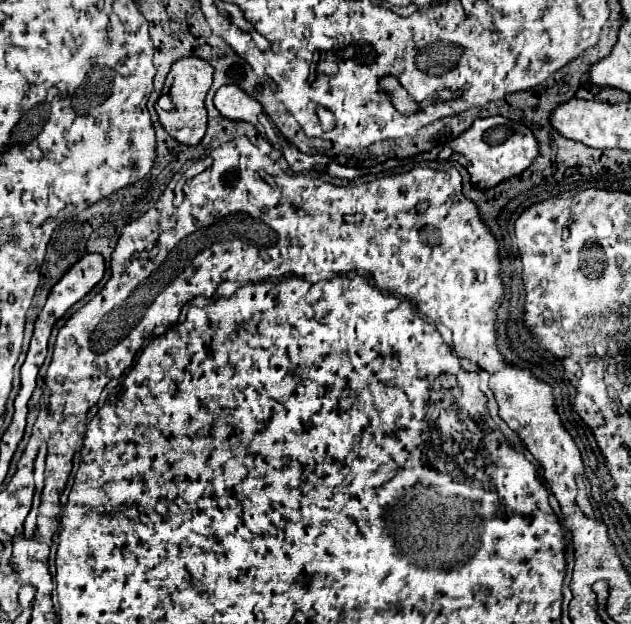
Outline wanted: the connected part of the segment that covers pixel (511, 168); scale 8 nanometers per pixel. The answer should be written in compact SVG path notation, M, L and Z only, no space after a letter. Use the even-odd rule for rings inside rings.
M507 117L475 119L469 131L461 133L449 143L453 147L453 159L459 161L471 175L471 183L477 189L489 189L497 183L523 173L539 155L539 143L529 127L511 121Z

